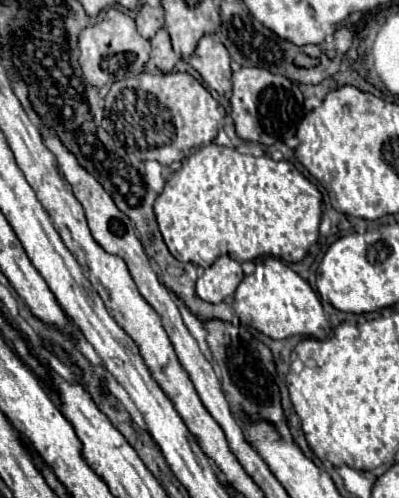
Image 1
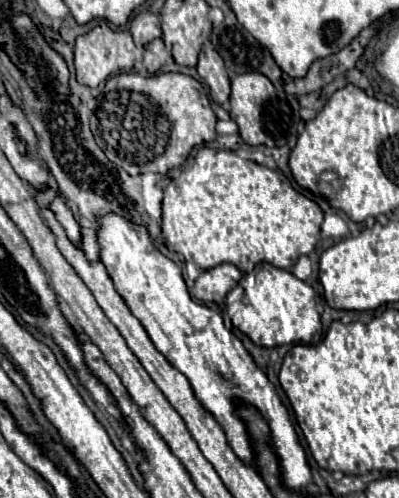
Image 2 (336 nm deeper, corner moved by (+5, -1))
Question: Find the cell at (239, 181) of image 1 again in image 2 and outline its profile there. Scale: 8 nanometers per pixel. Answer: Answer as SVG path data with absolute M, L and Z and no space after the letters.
M204 147L196 153L194 165L186 167L178 179L172 179L164 189L162 201L162 237L164 243L174 249L186 249L192 259L210 269L220 263L232 263L240 271L250 273L256 263L270 263L280 269L292 267L300 255L308 255L320 239L320 223L324 219L322 209L312 199L298 193L288 177L280 171L272 171L254 161L240 159L232 151L218 151Z

